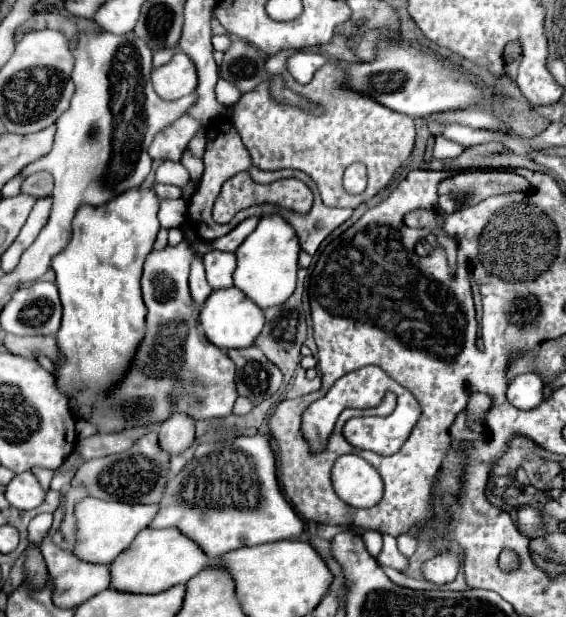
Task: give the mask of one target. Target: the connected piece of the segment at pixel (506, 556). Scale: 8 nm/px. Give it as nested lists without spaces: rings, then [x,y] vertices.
[[[506,549],[506,551],[500,555],[499,565],[504,571],[515,569],[519,564],[518,555],[516,555],[514,551],[510,551],[510,549]]]

